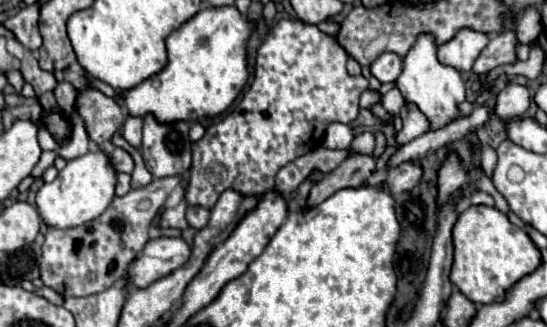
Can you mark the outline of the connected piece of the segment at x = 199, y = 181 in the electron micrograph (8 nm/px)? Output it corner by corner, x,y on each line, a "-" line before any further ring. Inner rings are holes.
279,20
257,50
251,88
243,94
231,114
211,124
205,130
205,136
193,144
191,178
185,192
187,202
213,208
223,190
235,190
243,196
259,196
275,186
275,174
285,164
321,146
321,138
331,122
351,124
359,114
359,96
367,90
369,82
363,76
347,74
347,58
349,56
345,56
345,50
333,40
333,36
319,32
317,26
307,26
299,20

